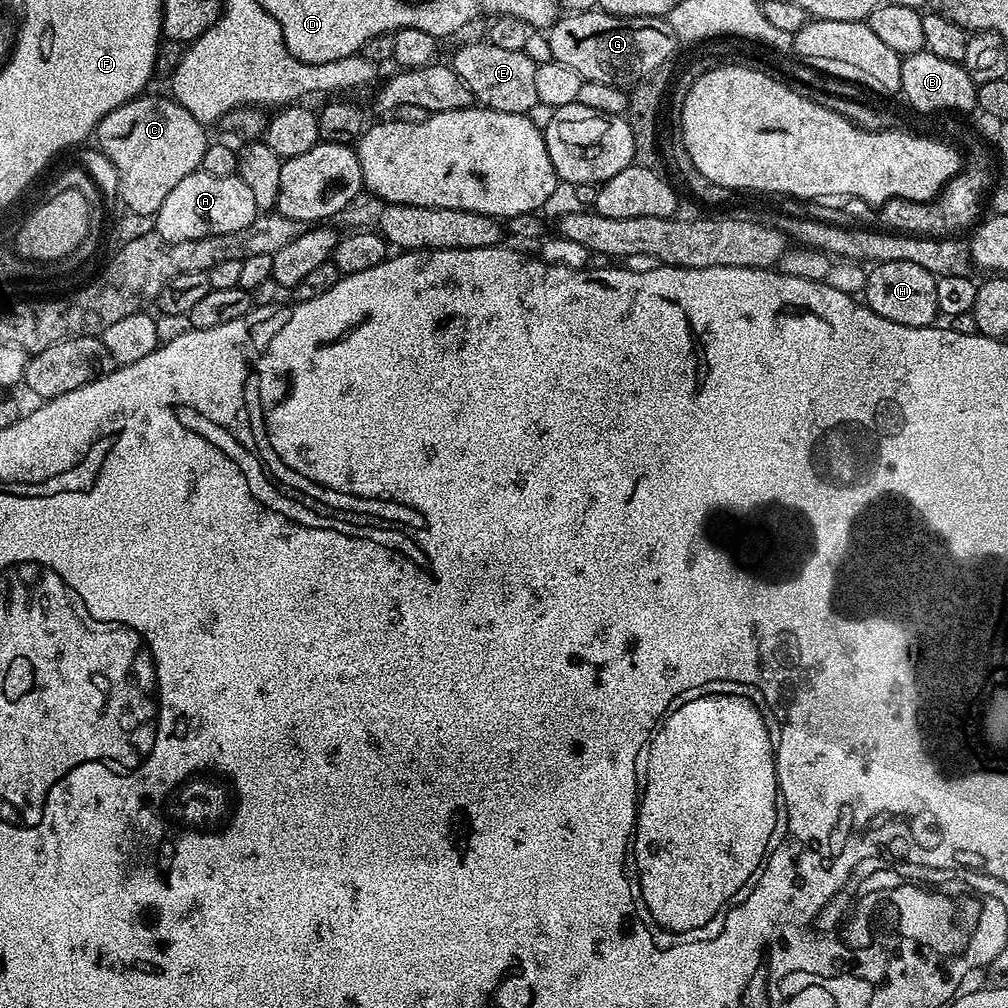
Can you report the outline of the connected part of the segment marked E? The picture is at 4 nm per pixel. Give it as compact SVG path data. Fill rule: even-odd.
M464 44L450 59L450 67L470 90L473 101L481 108L489 108L495 112L509 112L510 114L527 114L538 101L538 94L534 87L534 70L537 61L531 60L524 52L516 48L503 48L500 44Z

